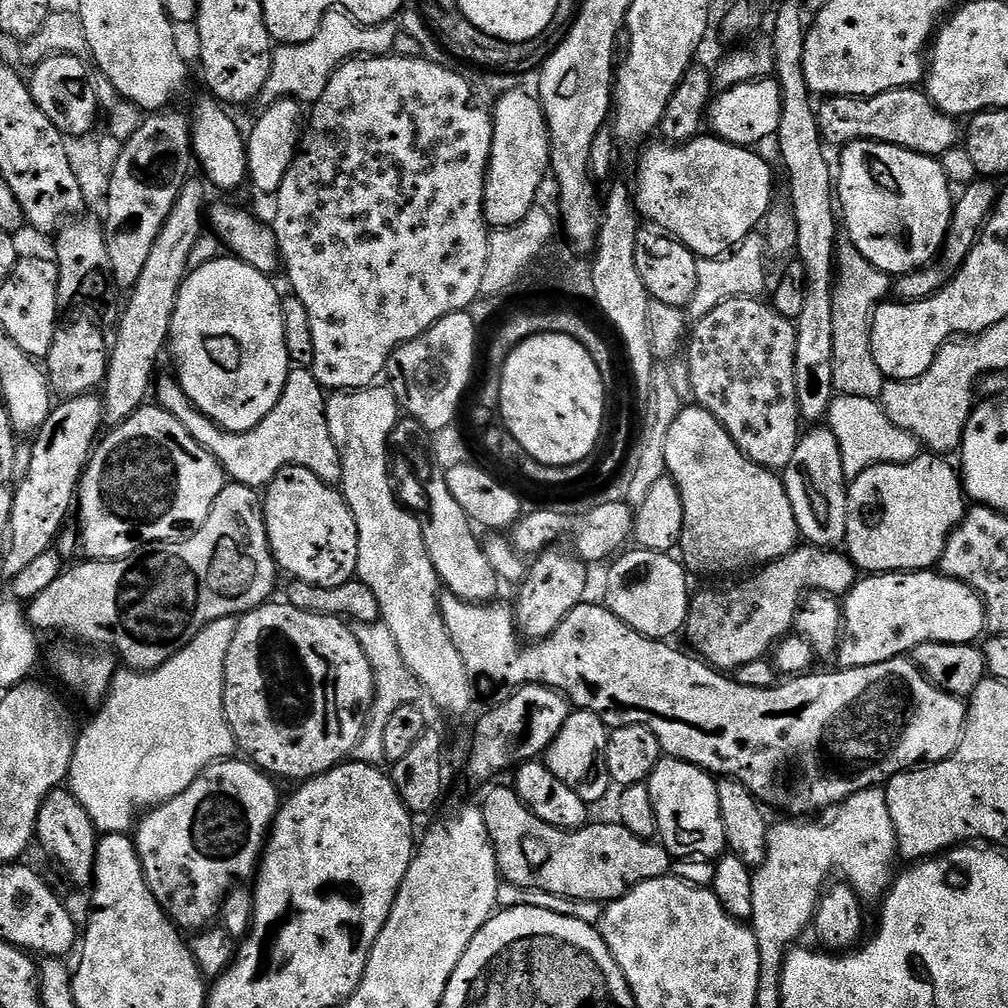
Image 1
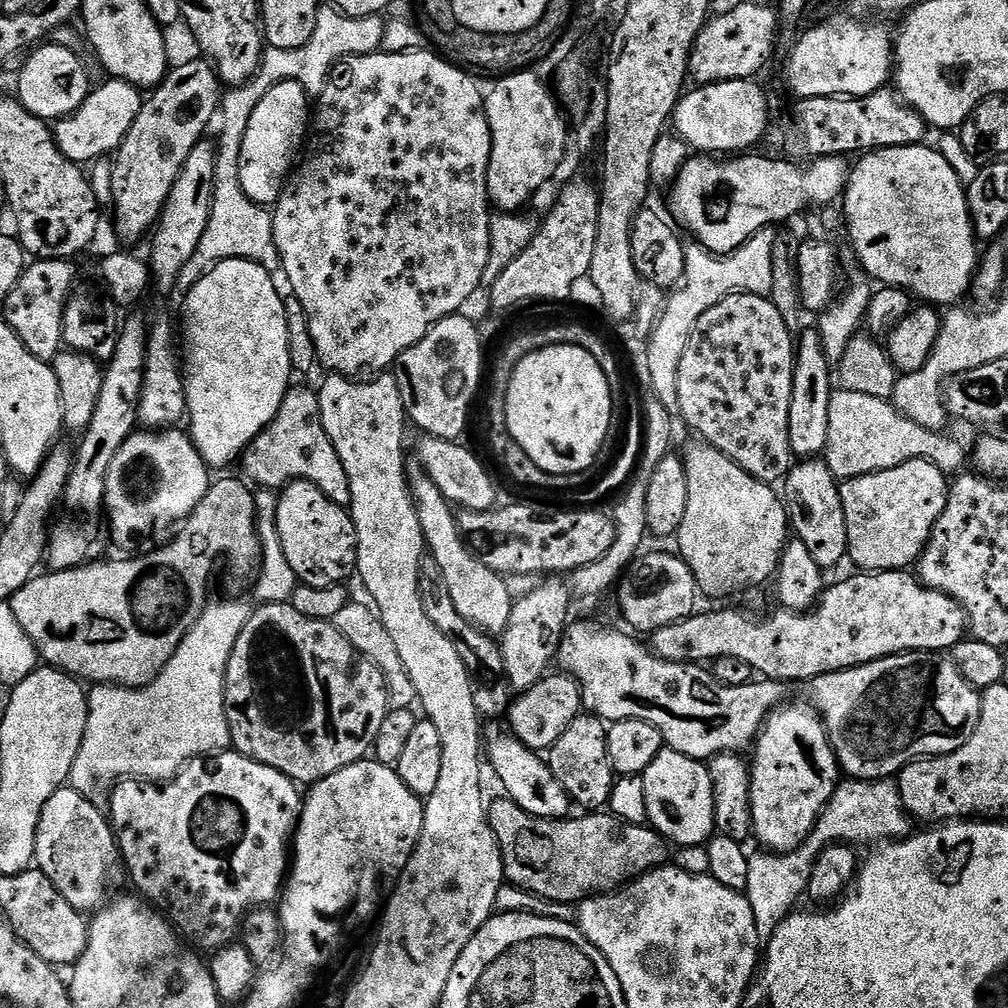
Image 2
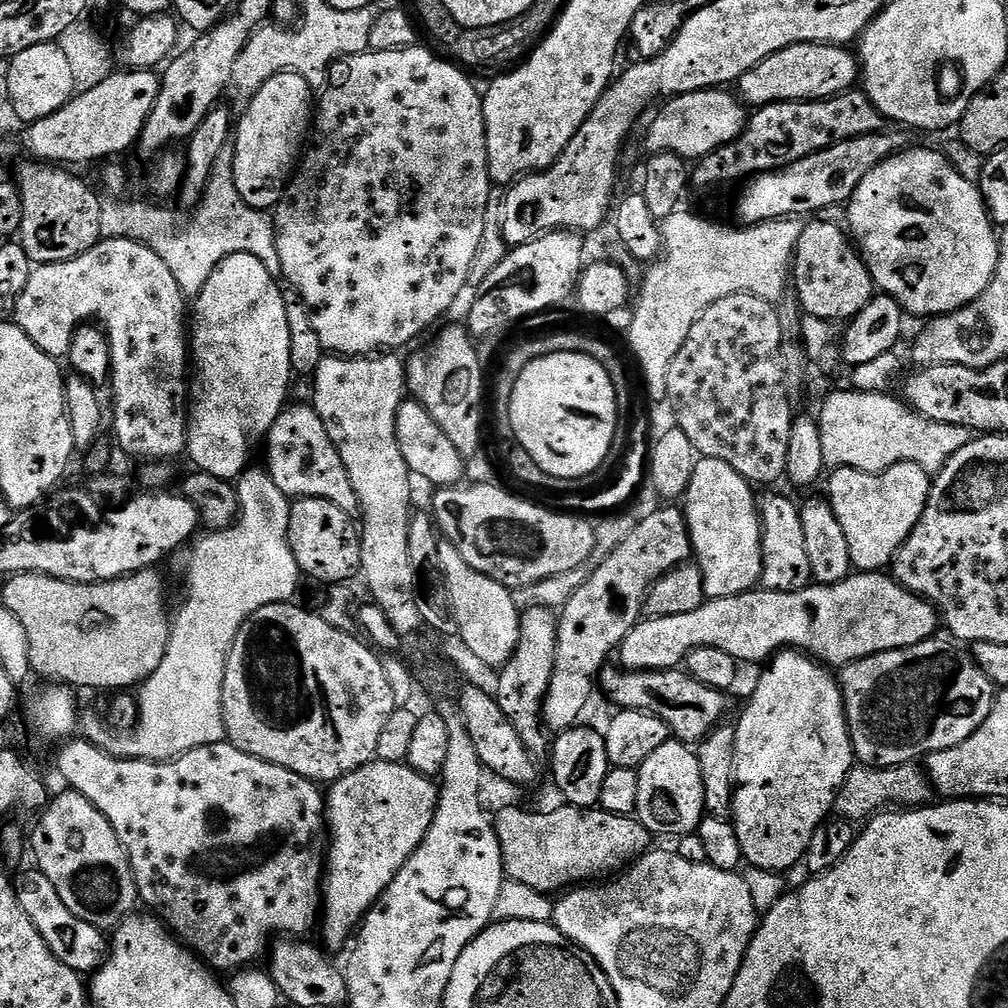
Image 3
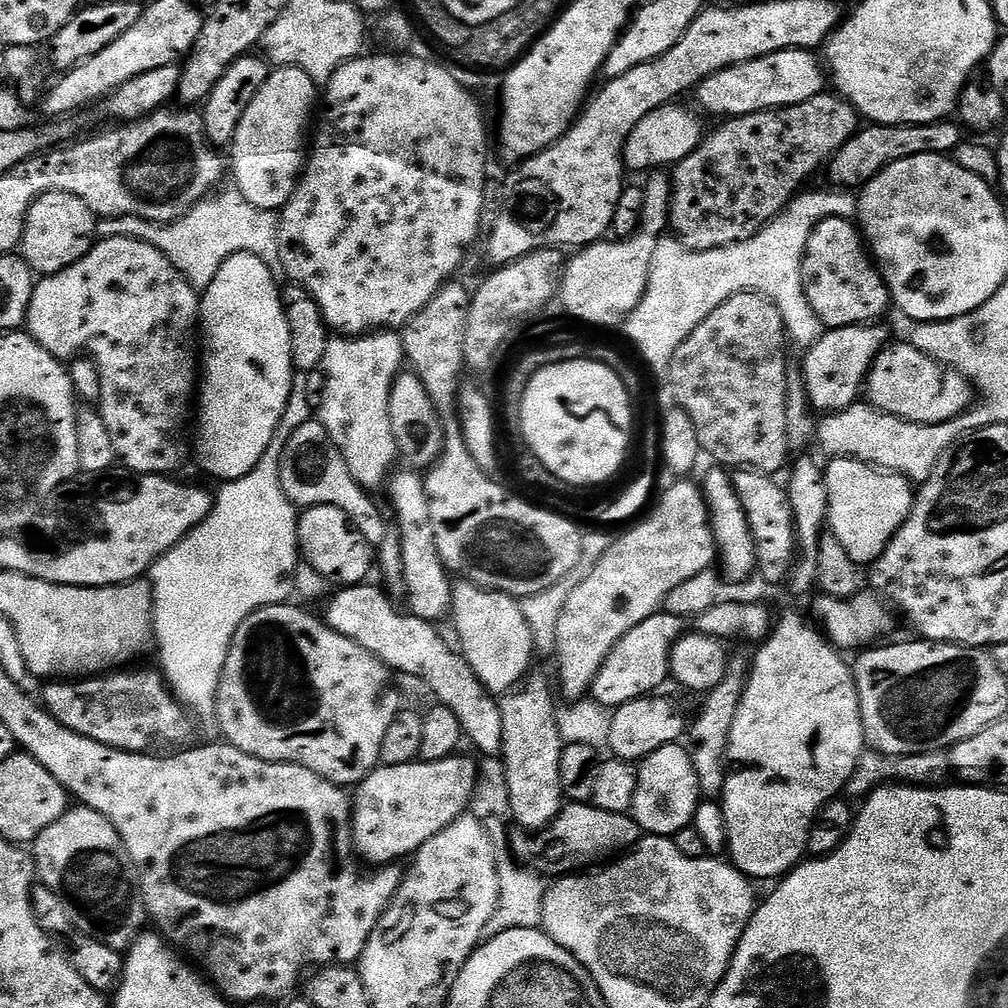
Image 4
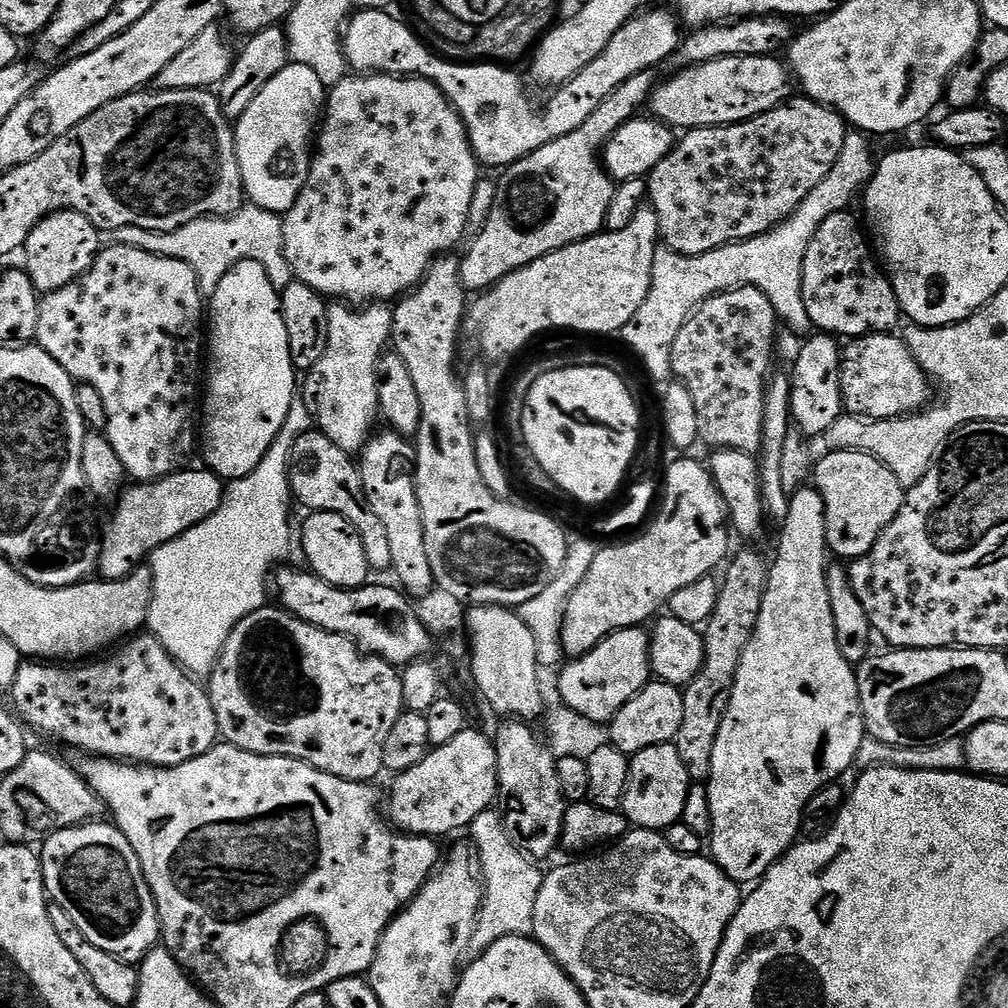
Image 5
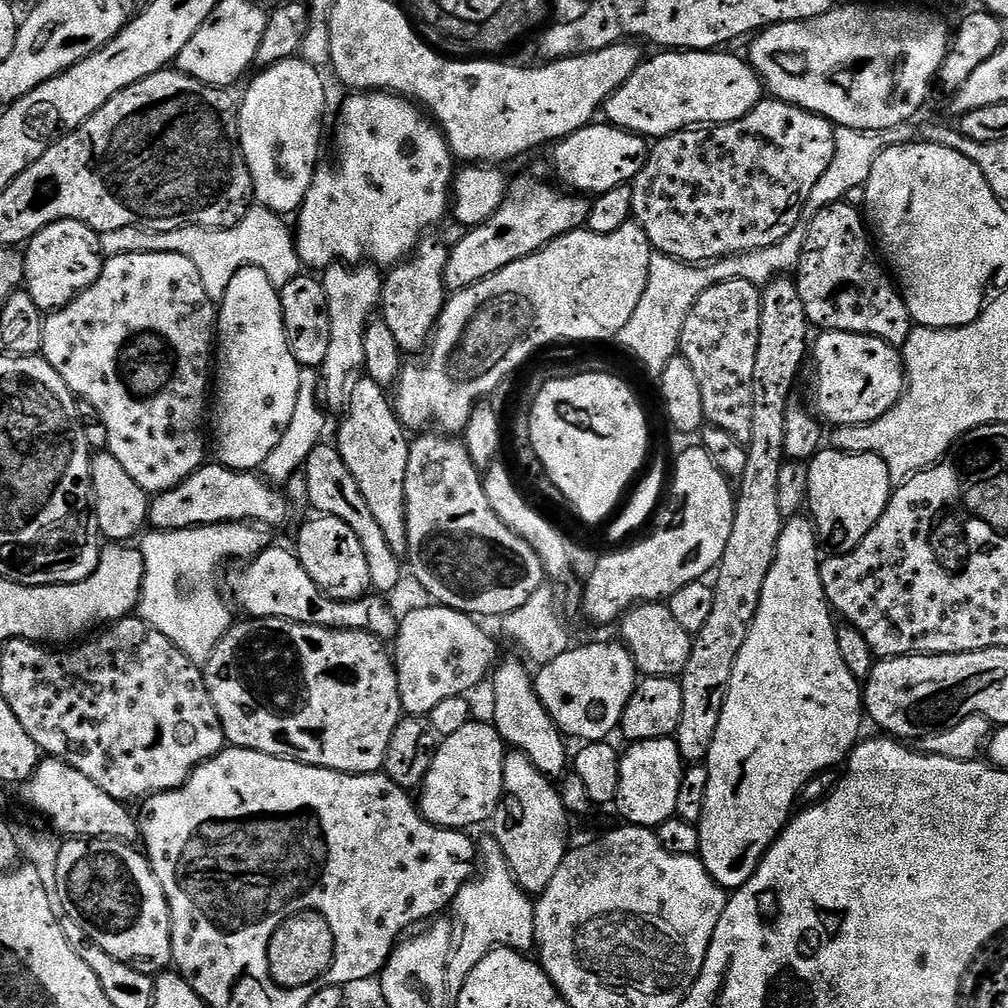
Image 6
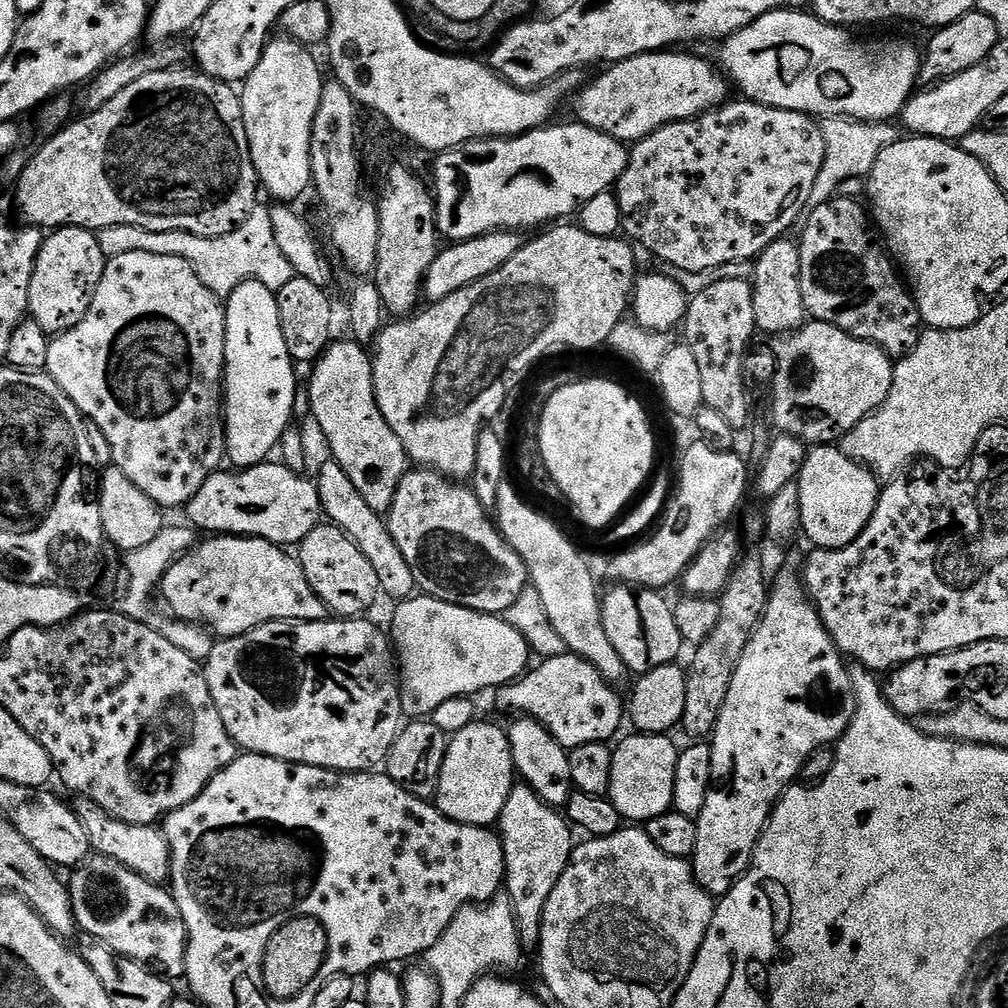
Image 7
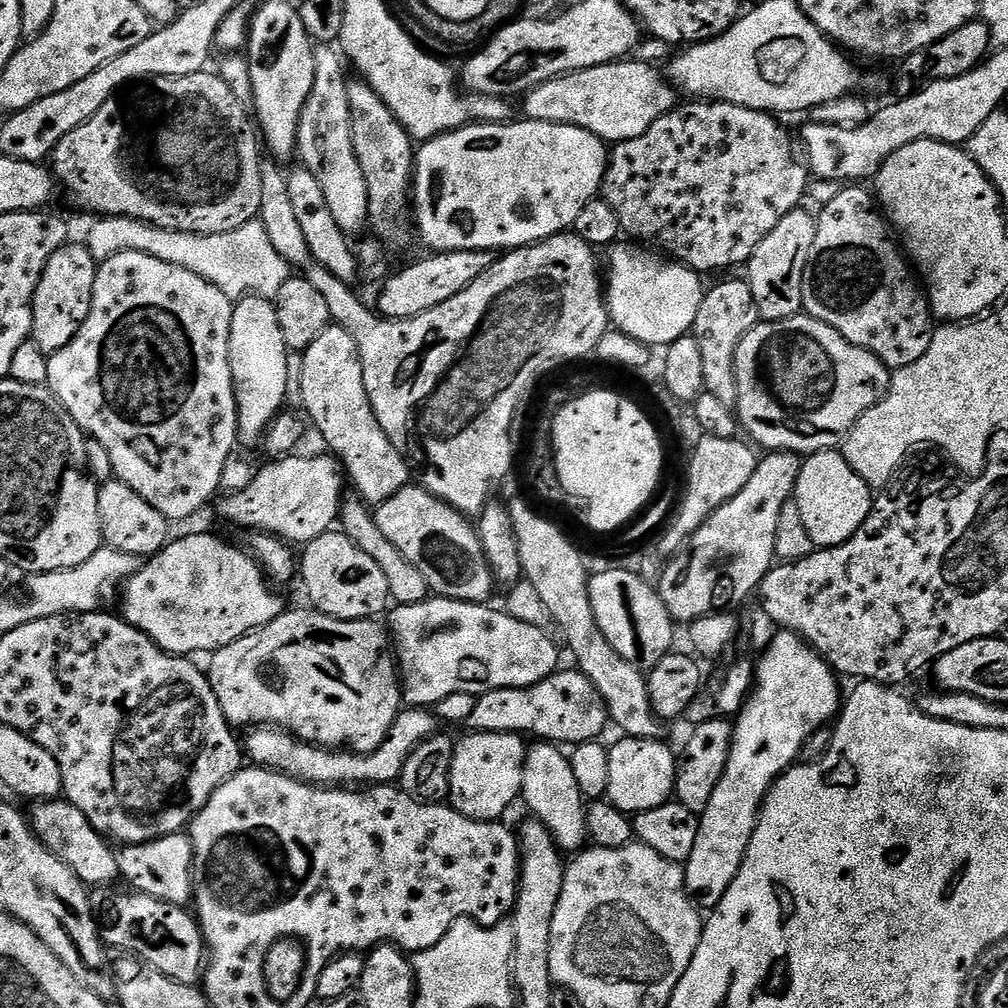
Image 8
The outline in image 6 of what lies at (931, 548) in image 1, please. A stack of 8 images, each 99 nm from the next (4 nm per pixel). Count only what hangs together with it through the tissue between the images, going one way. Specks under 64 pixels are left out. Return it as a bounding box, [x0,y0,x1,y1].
[806,446,893,554]

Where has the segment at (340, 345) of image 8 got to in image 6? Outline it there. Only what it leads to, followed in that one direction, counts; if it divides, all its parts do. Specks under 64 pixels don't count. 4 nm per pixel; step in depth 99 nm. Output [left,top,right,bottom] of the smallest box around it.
[334,378,409,557]

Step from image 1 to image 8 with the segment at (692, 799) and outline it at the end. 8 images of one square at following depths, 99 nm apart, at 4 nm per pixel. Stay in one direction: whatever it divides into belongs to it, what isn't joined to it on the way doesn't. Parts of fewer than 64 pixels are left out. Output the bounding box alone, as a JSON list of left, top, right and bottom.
[606,736,678,814]

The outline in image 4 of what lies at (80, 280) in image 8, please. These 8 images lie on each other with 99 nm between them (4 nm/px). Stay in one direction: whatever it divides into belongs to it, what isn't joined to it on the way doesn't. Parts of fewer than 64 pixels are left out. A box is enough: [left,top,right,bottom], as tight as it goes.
[24,192,97,277]

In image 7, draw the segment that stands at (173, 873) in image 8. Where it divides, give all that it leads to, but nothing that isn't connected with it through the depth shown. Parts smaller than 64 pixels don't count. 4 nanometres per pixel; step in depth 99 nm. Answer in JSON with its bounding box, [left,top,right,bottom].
[75,798,170,885]

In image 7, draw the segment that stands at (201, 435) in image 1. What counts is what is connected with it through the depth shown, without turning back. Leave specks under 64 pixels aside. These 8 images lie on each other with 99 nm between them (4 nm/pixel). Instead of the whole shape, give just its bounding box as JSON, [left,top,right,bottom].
[314,463,417,602]

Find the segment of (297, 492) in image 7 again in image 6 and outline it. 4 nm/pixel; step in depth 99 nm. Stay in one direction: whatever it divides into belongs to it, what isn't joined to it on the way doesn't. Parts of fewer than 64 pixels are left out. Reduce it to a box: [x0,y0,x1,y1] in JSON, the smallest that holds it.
[148,462,290,532]

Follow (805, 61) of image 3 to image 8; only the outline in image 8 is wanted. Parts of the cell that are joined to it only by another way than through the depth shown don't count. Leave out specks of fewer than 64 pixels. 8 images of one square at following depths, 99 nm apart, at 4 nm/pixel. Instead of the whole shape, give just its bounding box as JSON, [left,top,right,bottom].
[523,58,677,146]

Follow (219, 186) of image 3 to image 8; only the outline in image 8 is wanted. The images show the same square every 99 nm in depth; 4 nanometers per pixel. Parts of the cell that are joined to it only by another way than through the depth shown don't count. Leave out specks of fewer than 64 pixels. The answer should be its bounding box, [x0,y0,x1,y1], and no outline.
[86,216,290,298]

